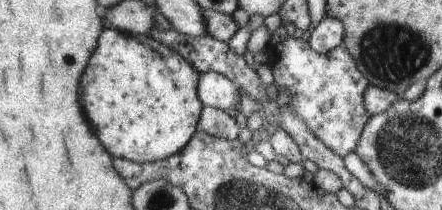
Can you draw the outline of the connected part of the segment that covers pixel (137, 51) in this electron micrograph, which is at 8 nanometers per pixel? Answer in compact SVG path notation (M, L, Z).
M105 28L98 40L98 47L95 51L95 55L89 59L89 67L85 69L85 73L83 73L83 77L81 77L81 85L79 85L79 91L81 91L81 105L83 105L83 111L85 111L87 119L95 125L95 127L93 127L93 129L95 129L95 135L101 139L101 143L105 145L105 149L107 149L113 157L125 157L125 159L131 159L131 161L137 161L137 163L141 164L165 160L171 155L182 151L182 149L186 147L186 144L193 138L193 135L198 131L197 127L200 114L204 109L204 106L197 96L200 74L187 61L184 61L179 56L173 60L172 57L165 57L163 51L165 51L165 49L152 38L141 38L129 33Z

